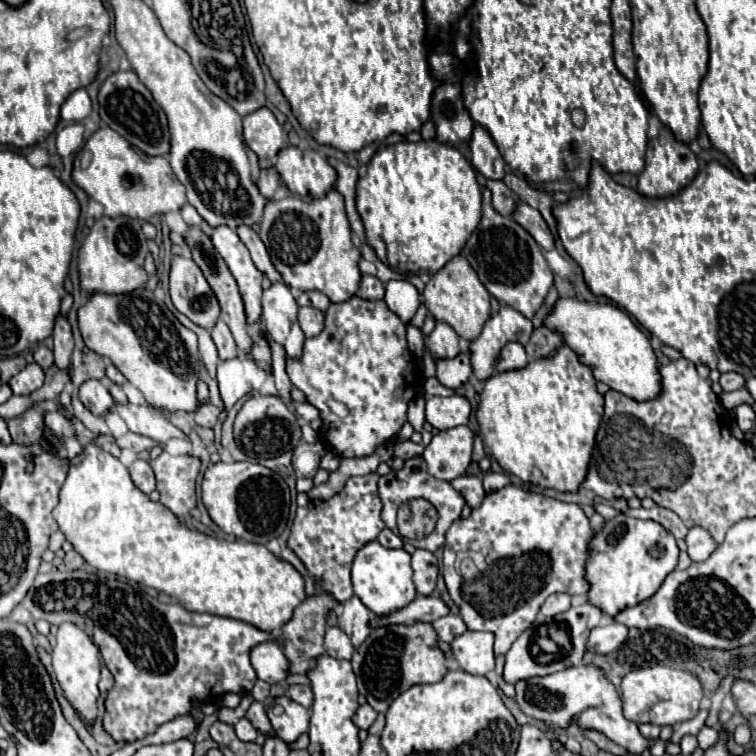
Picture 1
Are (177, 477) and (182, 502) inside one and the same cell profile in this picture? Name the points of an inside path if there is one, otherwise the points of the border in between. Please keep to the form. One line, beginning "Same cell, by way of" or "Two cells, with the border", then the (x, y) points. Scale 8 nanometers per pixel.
Same cell, by way of (180, 490)

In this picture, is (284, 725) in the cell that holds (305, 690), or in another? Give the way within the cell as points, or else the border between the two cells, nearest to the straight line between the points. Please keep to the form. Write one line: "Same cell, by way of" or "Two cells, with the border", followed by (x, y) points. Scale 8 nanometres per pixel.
Two cells, with the border (286, 695), (293, 699), (293, 701), (299, 703), (299, 705), (303, 705), (303, 707), (306, 707), (308, 710), (310, 710)

